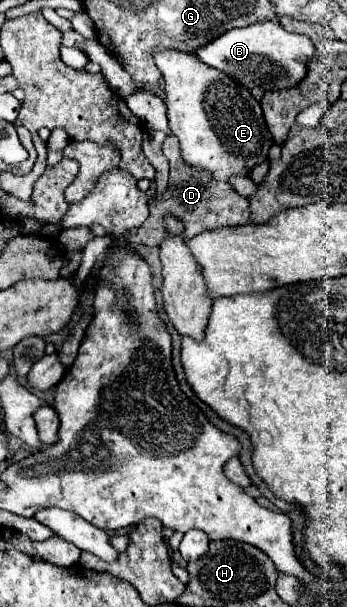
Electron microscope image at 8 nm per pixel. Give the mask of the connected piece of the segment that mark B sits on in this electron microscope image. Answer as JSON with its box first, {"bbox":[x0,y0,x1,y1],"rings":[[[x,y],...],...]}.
{"bbox":[197,22,315,92],"rings":[[[257,22],[247,28],[235,28],[199,48],[197,58],[207,66],[229,74],[233,80],[243,84],[245,88],[263,88],[265,92],[279,88],[293,88],[307,76],[307,62],[315,54],[313,42],[303,34],[287,32],[277,22]]]}

